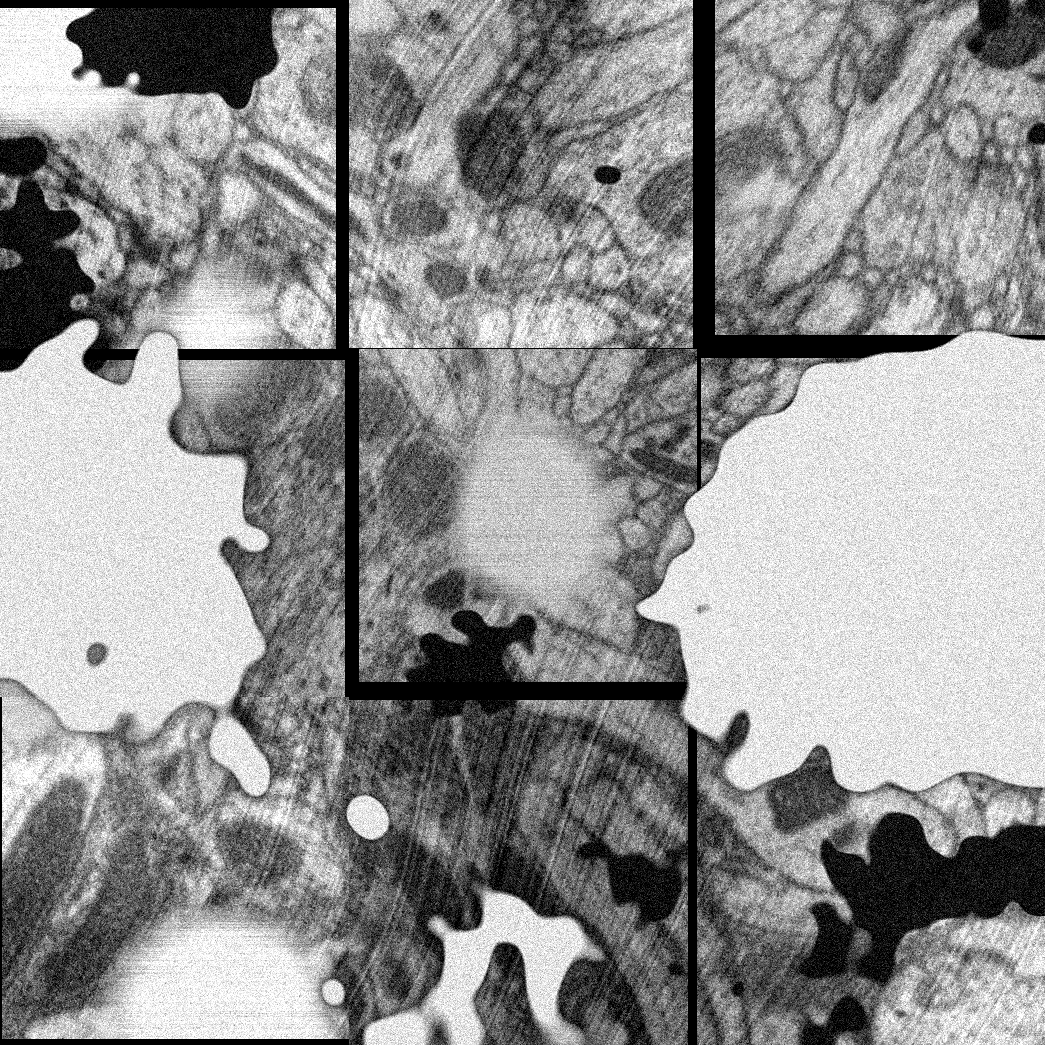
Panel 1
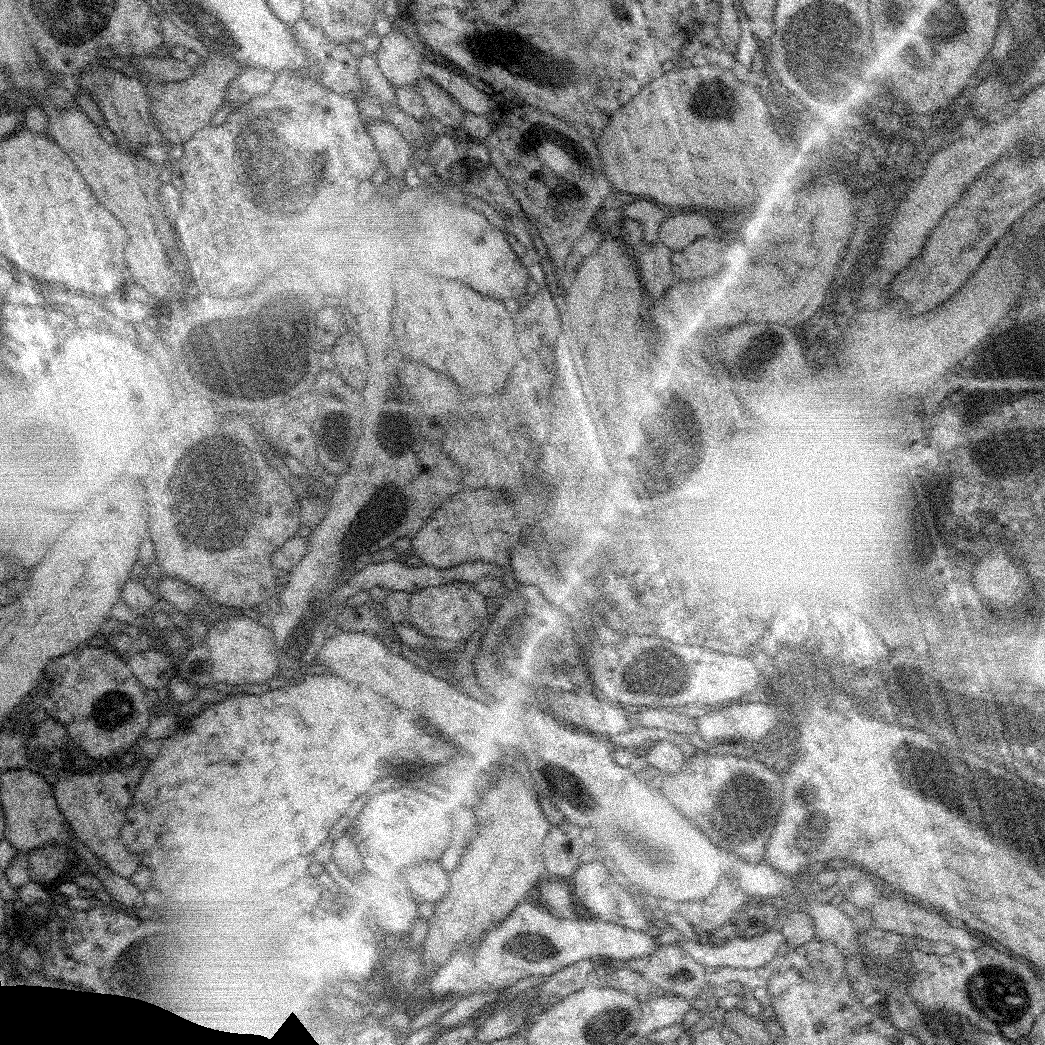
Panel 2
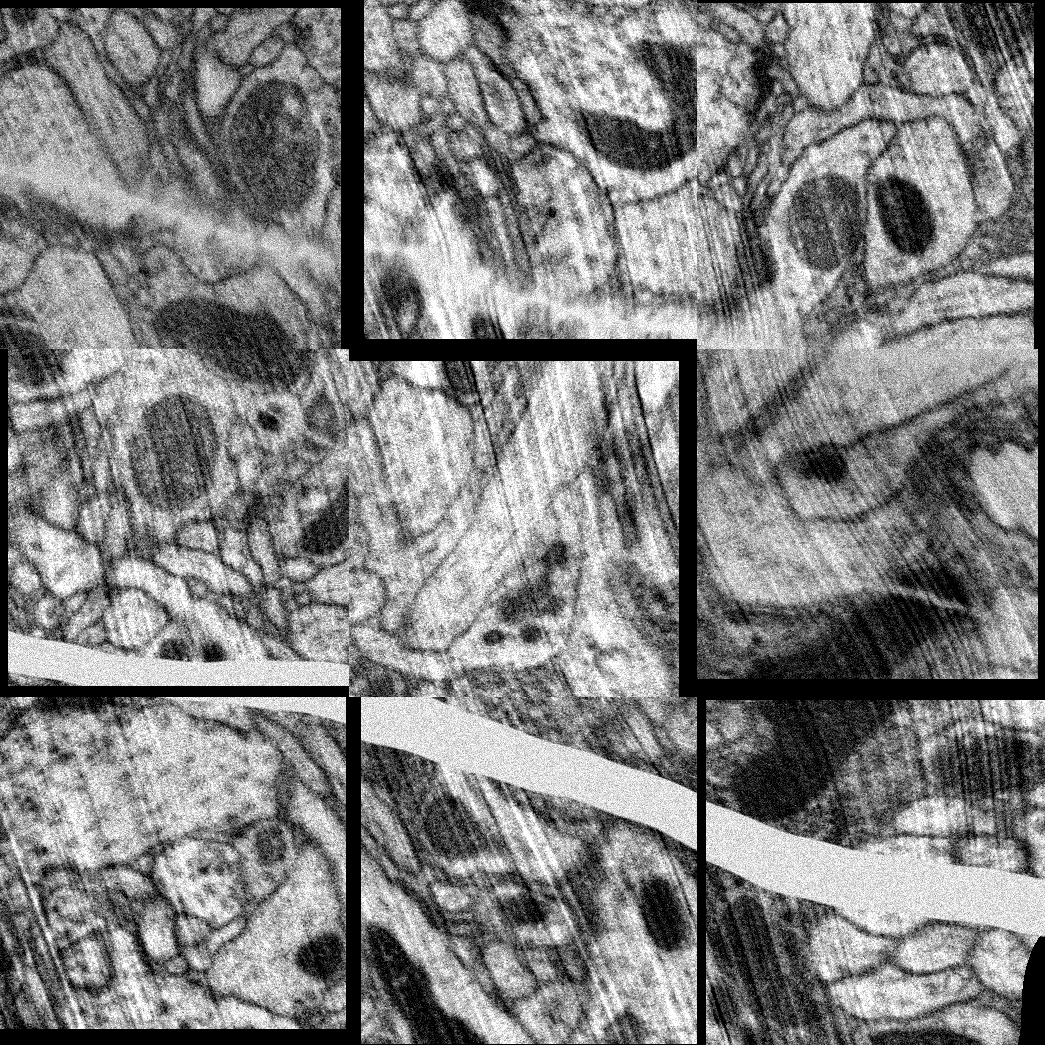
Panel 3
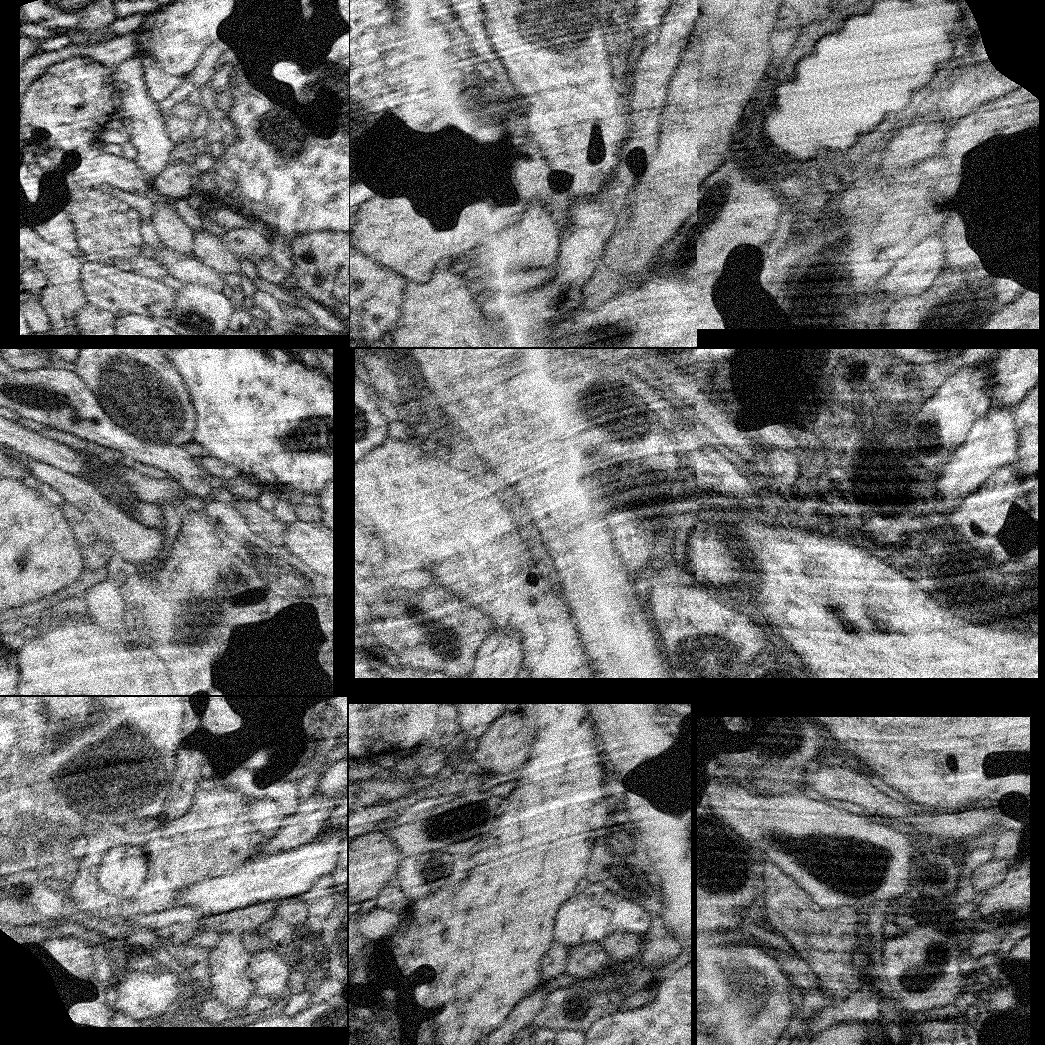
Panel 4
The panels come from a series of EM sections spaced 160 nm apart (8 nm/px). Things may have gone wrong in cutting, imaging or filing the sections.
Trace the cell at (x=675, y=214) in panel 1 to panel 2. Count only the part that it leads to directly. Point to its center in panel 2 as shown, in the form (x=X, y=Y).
(x=284, y=165)

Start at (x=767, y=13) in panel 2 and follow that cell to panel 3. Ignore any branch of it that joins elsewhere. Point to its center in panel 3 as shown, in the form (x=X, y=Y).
(x=995, y=187)

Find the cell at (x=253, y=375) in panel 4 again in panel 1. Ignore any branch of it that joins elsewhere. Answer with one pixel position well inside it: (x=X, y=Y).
(x=619, y=359)

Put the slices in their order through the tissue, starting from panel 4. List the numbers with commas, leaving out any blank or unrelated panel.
4, 3, 2, 1

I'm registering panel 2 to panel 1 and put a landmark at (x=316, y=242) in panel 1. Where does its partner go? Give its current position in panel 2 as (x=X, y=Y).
(x=381, y=572)

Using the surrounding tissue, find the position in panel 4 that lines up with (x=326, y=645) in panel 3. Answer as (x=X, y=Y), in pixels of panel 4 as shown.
(x=537, y=733)

